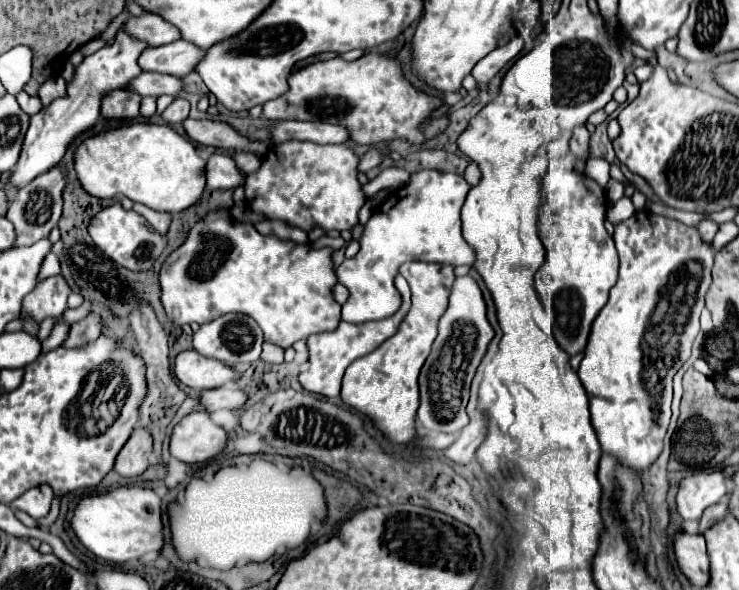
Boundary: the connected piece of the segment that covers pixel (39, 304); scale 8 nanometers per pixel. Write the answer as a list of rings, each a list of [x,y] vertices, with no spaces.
[[[48,277],[40,281],[34,291],[30,291],[22,301],[22,317],[32,319],[34,323],[42,323],[48,317],[58,317],[66,309],[70,287],[58,277]]]

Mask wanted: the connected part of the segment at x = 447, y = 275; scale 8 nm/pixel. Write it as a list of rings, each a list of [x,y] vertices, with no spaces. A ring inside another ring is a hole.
[[[408,261],[400,267],[400,275],[406,277],[412,289],[412,307],[400,323],[398,331],[386,339],[372,353],[356,359],[342,381],[342,401],[374,419],[380,431],[396,445],[410,445],[418,441],[414,429],[414,417],[420,403],[418,375],[430,355],[430,347],[436,339],[436,327],[442,311],[446,309],[450,287],[456,279],[452,265]]]

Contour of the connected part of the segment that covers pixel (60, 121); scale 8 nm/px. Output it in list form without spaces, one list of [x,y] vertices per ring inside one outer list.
[[[120,29],[116,33],[114,43],[102,47],[100,51],[96,51],[90,57],[84,57],[84,63],[80,63],[80,67],[76,69],[72,83],[67,84],[66,99],[56,99],[52,105],[42,107],[36,115],[30,117],[30,127],[28,127],[28,133],[26,133],[26,139],[22,145],[20,159],[16,163],[14,173],[10,175],[10,187],[14,191],[22,189],[26,183],[30,183],[38,175],[42,175],[42,173],[50,171],[54,165],[58,165],[62,161],[62,157],[66,155],[68,147],[72,145],[72,141],[96,125],[98,115],[100,115],[102,95],[106,91],[120,89],[130,79],[134,79],[138,73],[142,73],[142,69],[138,65],[138,57],[142,55],[142,51],[146,47],[148,47],[146,41],[134,39],[128,31]]]

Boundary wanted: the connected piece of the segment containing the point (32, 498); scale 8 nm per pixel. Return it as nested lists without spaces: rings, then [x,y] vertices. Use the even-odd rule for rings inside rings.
[[[42,485],[42,487],[34,487],[34,489],[26,491],[24,495],[20,495],[16,501],[12,501],[12,507],[26,511],[34,519],[40,519],[40,517],[48,515],[50,505],[52,505],[52,497],[54,495],[52,495],[50,487]]]

